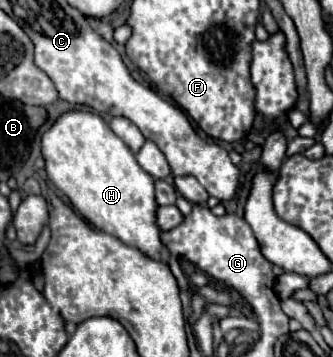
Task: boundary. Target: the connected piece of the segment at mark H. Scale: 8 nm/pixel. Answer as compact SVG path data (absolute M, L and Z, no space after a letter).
M67 112L67 114L63 114L45 134L43 134L43 140L41 140L41 152L43 152L43 158L45 158L45 170L47 170L47 176L49 176L49 180L71 200L71 206L75 208L75 212L77 214L81 214L91 226L95 226L97 230L101 230L101 232L107 232L107 234L111 234L111 236L115 236L117 240L121 240L123 244L127 244L127 246L133 246L133 248L137 248L137 250L141 250L147 258L151 258L151 260L163 260L163 254L165 254L165 246L161 246L161 230L157 230L157 218L153 218L153 214L157 214L157 200L153 198L153 194L155 194L155 180L137 164L137 160L135 160L135 154L127 148L127 144L107 126L107 122L101 118L101 116L97 116L97 114L91 114L91 112Z

